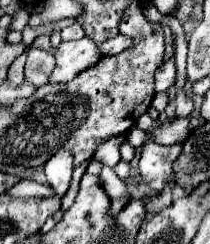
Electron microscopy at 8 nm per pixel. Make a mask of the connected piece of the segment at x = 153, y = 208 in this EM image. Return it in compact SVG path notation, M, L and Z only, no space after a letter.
M167 182L163 192L147 205L147 211L157 213L172 203L172 182Z

